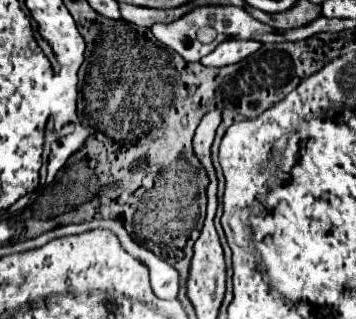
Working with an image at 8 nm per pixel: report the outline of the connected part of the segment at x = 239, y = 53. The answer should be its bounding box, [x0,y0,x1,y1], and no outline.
[201,39,261,67]

